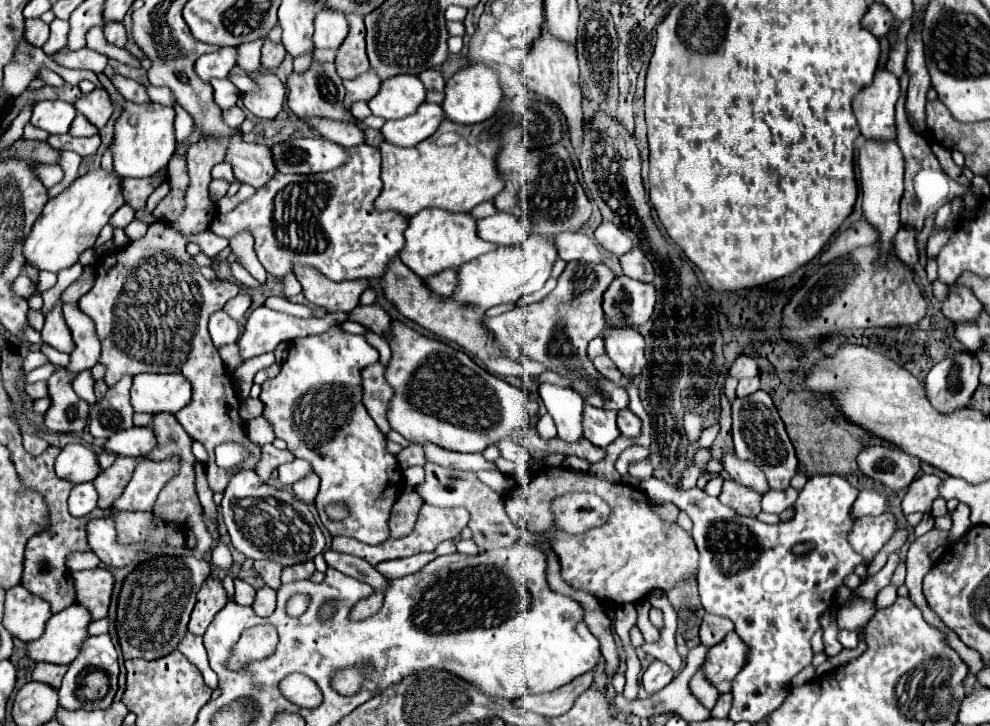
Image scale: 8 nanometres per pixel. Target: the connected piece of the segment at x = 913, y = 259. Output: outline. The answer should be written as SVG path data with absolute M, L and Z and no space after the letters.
M899 230L899 234L895 236L895 252L897 252L897 258L907 264L907 266L915 266L919 262L919 252L917 252L917 246L915 246L915 236L917 234L907 234L907 230Z

